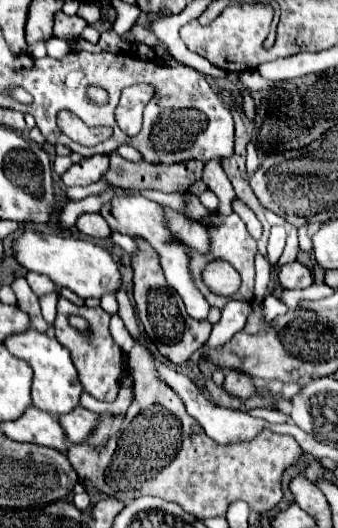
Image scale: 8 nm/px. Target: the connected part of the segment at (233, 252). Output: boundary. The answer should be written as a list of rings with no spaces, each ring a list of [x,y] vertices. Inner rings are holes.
[[[232,213],[230,216],[224,217],[223,222],[218,227],[209,227],[209,239],[213,241],[213,249],[209,253],[193,253],[193,249],[187,247],[187,253],[189,253],[189,273],[195,281],[195,285],[201,289],[201,293],[205,295],[205,299],[209,301],[211,307],[217,307],[217,309],[223,309],[229,301],[233,299],[241,299],[241,301],[251,301],[253,299],[253,285],[255,285],[255,265],[253,265],[253,259],[257,255],[257,241],[247,233],[247,228],[241,218]],[[215,257],[221,257],[221,259],[227,259],[239,273],[241,273],[241,291],[233,297],[223,297],[223,295],[215,295],[203,281],[201,281],[201,267],[205,263],[209,263],[211,259]],[[251,293],[251,295],[249,295]]]

